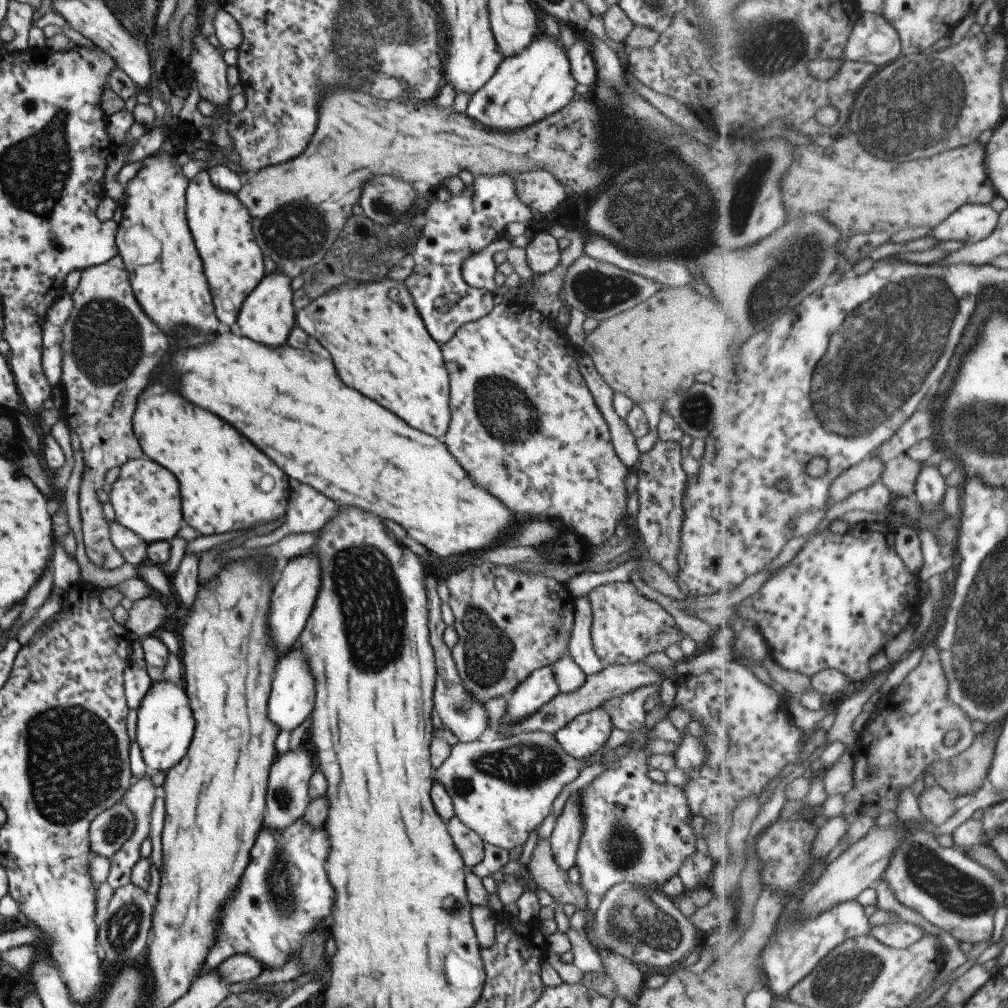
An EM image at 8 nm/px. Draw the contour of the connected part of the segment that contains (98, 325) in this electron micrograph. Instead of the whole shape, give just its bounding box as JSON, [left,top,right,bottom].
[59,255,167,569]

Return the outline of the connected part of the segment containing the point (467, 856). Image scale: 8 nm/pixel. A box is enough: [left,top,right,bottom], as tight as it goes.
[447,817,484,871]

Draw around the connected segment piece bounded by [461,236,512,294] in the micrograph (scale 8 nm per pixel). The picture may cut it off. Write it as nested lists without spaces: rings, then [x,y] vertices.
[[[502,236],[497,241],[491,242],[484,250],[469,256],[461,266],[461,277],[467,286],[487,290],[493,294],[498,291],[493,276],[496,267],[492,262],[493,253],[506,252],[511,246],[509,238]]]

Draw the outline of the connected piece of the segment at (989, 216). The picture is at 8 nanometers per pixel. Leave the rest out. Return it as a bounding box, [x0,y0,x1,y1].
[931,203,1000,243]

